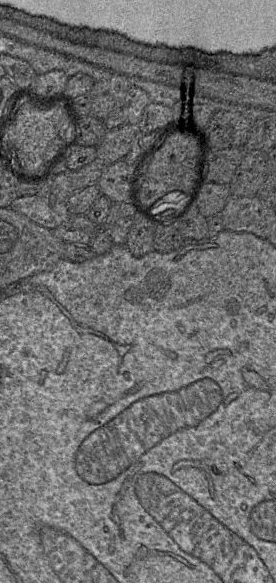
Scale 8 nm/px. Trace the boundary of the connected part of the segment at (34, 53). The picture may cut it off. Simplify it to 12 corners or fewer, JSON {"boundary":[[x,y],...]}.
{"boundary":[[20,44],[18,58],[34,75],[70,71],[78,61],[54,51]]}

